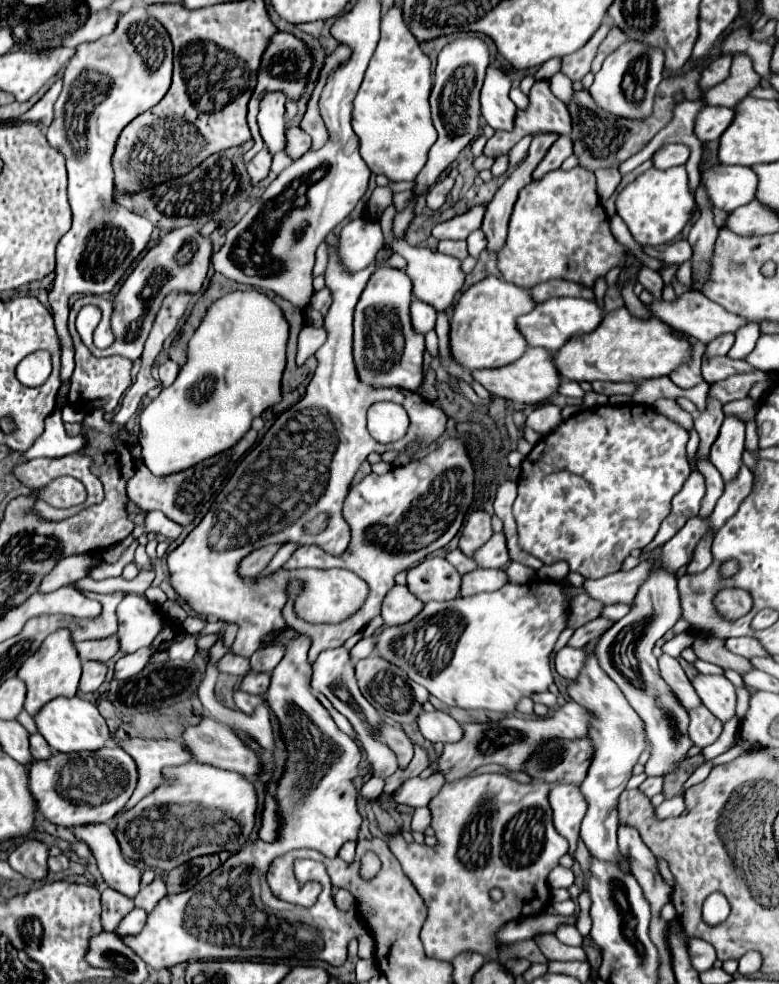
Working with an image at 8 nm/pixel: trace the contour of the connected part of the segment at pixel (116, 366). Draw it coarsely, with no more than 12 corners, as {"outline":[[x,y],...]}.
{"outline":[[75,331],[69,405],[115,410],[131,385],[125,357],[93,357]]}

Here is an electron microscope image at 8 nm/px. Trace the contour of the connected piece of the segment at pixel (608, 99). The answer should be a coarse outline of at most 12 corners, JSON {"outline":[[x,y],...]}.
{"outline":[[627,39],[589,93],[617,117],[645,119],[663,79],[661,49]]}

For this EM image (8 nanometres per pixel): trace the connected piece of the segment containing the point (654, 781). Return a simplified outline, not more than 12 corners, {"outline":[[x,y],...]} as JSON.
{"outline":[[647,777],[643,793],[663,793],[663,779]]}

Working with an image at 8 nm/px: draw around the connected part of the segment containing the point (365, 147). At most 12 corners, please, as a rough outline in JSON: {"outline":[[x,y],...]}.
{"outline":[[397,1],[353,101],[375,175],[413,181],[437,139],[431,61]]}

